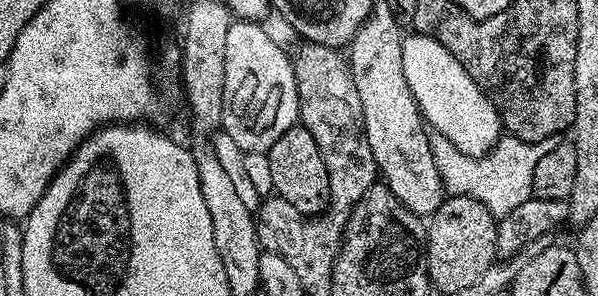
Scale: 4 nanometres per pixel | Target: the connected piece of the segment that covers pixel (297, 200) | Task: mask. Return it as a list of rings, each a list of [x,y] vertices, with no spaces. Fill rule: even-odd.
[[[297,123],[285,135],[273,143],[273,147],[266,152],[269,167],[273,174],[275,193],[289,207],[297,207],[305,215],[319,215],[327,204],[332,204],[333,194],[329,183],[329,171],[325,167],[325,159],[319,150],[319,141],[302,123]]]

